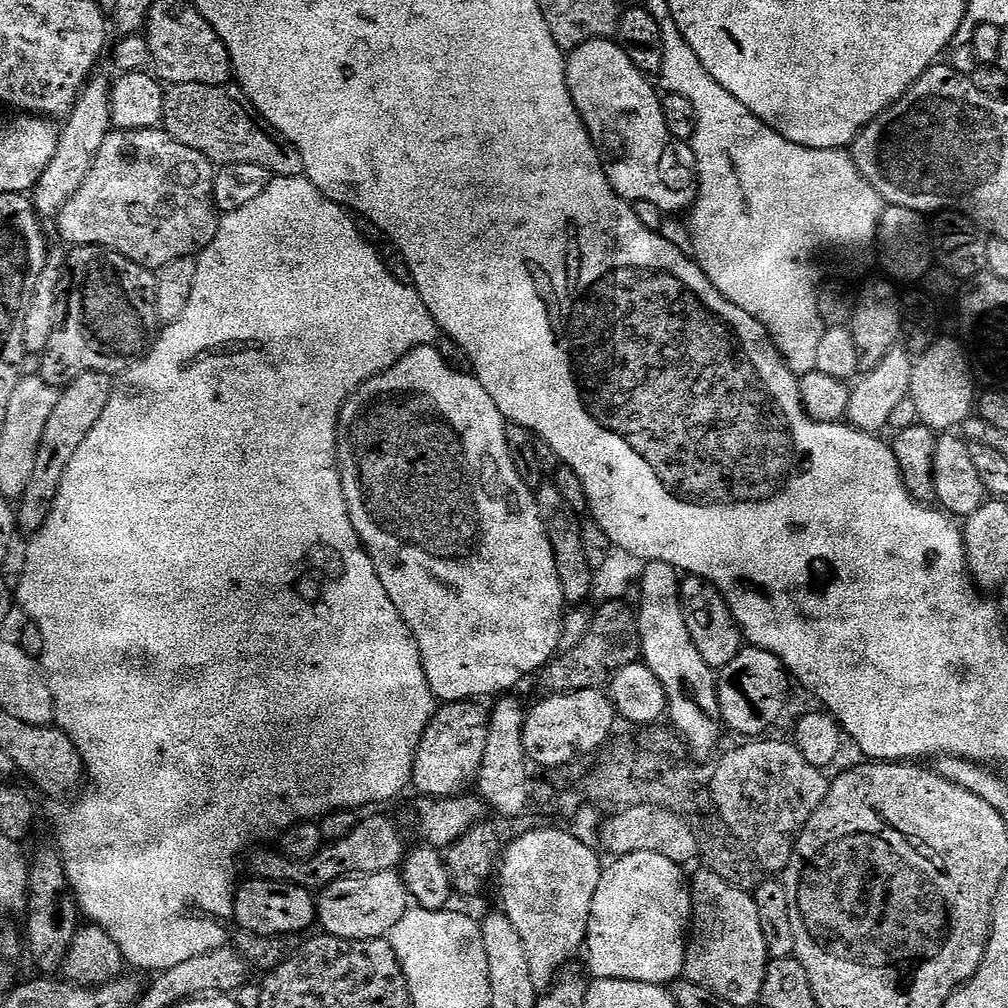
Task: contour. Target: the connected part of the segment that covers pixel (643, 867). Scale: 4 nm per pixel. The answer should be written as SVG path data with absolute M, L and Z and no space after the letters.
M634 854L633 856L625 856L619 861L620 865L616 869L611 869L610 875L607 877L606 883L600 893L600 897L596 899L596 911L594 913L594 939L592 944L592 968L595 974L602 980L629 980L630 982L646 982L647 984L658 984L661 986L672 986L677 983L676 979L680 975L685 975L686 969L690 964L690 929L694 924L694 905L692 902L692 889L689 881L684 881L685 869L679 864L670 862L670 858L662 858L660 854Z

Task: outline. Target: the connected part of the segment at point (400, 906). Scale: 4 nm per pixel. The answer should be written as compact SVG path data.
M384 872L380 875L367 876L361 884L347 890L341 897L327 897L318 904L318 920L326 931L336 940L353 942L383 941L396 927L405 923L410 909L408 885L399 875Z

